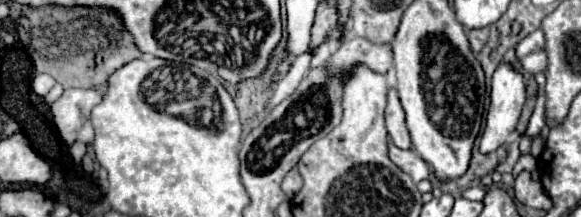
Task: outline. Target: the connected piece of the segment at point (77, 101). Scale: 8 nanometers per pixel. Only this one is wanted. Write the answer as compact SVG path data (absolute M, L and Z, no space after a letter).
M66 89L64 95L50 105L54 123L62 139L72 145L74 141L92 143L94 131L90 123L90 111L102 101L102 93L94 89Z

